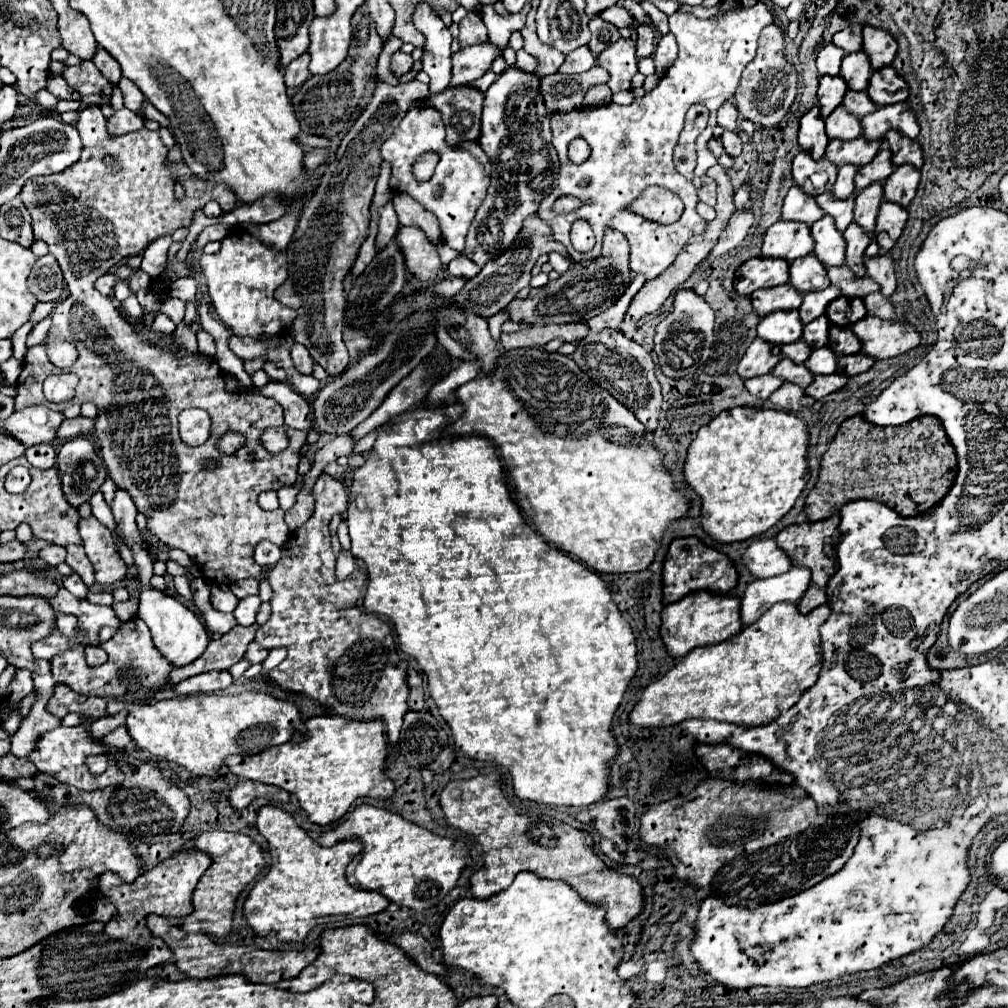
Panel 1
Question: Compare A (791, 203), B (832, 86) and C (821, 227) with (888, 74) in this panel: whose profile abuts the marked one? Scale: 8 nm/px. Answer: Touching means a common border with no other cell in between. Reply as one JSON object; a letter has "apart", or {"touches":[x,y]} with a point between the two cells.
{"A":"apart","B":"apart","C":"apart"}

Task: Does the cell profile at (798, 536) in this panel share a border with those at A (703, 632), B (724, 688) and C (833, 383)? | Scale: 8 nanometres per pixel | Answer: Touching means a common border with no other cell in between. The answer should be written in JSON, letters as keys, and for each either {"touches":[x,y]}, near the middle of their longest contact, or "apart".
{"A":"apart","B":{"touches":[810,610]},"C":"apart"}

